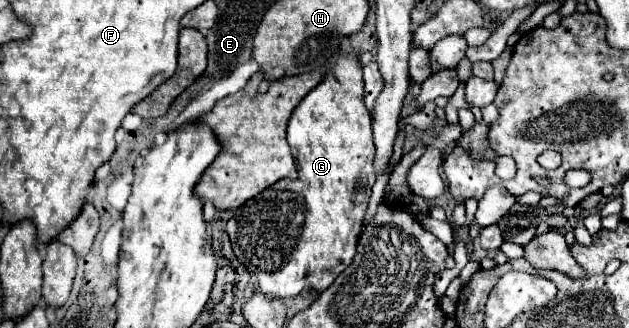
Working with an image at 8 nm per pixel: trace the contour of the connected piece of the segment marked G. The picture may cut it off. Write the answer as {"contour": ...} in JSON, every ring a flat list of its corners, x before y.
{"contour":[[359,53,337,55,323,83,295,107,287,141,297,161,299,177,267,187,233,211,227,233,237,259,257,277,269,297,295,297,305,287,323,291,347,269,355,255,357,235,375,183,371,113,363,103]]}

